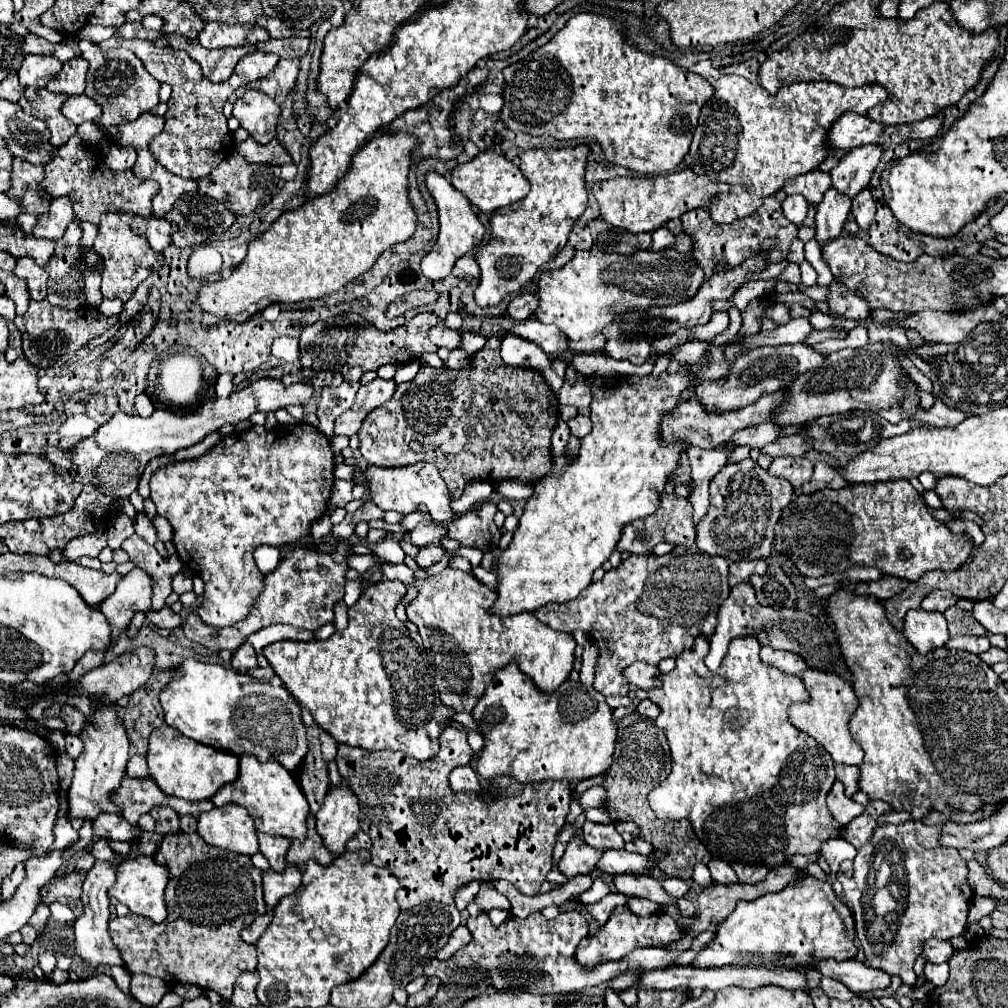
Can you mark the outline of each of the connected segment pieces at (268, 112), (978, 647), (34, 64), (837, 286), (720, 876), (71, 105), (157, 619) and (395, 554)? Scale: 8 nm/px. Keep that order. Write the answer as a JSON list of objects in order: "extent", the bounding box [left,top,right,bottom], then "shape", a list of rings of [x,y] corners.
[{"extent":[232,91,282,145],"shape":[[[246,91],[236,99],[232,115],[258,143],[266,145],[276,137],[280,111],[282,107],[270,95],[264,95],[262,91]]]},{"extent":[946,635,990,655],"shape":[[[964,635],[964,637],[954,637],[946,643],[948,649],[962,649],[962,651],[968,651],[968,653],[974,653],[974,655],[980,655],[984,651],[988,651],[990,647],[990,641],[988,637],[974,637],[974,635]]]},{"extent":[18,55,62,87],"shape":[[[28,55],[18,71],[18,77],[24,87],[46,87],[48,79],[52,79],[60,67],[62,63],[52,55]]]},{"extent":[828,280,868,321],"shape":[[[834,280],[828,287],[828,309],[832,315],[840,315],[844,319],[852,321],[864,321],[868,319],[868,303],[856,297],[846,285]]]},{"extent":[708,859,738,885],"shape":[[[712,859],[708,863],[708,869],[712,873],[712,879],[716,883],[720,883],[720,885],[734,885],[734,883],[738,883],[738,877],[736,877],[734,869],[722,859]]]},{"extent":[62,95,100,125],"shape":[[[72,95],[72,97],[66,99],[62,113],[74,125],[82,125],[84,121],[96,121],[100,117],[100,107],[88,95]]]},{"extent":[146,607,182,629],"shape":[[[164,607],[160,611],[154,611],[150,609],[146,613],[146,619],[158,627],[166,627],[166,629],[174,629],[174,627],[180,627],[182,625],[182,619],[178,613],[174,613],[170,607]]]},{"extent":[373,538,405,564],"shape":[[[391,538],[385,539],[384,542],[373,547],[374,556],[384,559],[392,564],[400,564],[404,562],[405,553],[399,543]]]}]

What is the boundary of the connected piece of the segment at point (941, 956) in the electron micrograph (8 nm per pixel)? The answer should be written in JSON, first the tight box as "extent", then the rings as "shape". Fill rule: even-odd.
{"extent":[922,939,956,963],"shape":[[[928,939],[928,943],[924,943],[924,949],[922,949],[922,953],[926,955],[926,961],[930,963],[944,963],[952,957],[954,951],[956,951],[954,945],[942,939]]]}

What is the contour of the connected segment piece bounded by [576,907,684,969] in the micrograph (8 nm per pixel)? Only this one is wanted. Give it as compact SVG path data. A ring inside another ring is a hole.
M618 907L612 911L610 919L608 919L608 923L604 923L604 927L600 927L594 935L588 935L580 941L580 947L576 947L576 961L584 969L594 969L598 963L624 959L636 947L660 947L670 941L678 941L682 937L682 933L684 931L676 925L676 921L672 917L668 917L664 911L658 911L658 913L642 919L642 917L634 915L632 911L628 911L628 907Z

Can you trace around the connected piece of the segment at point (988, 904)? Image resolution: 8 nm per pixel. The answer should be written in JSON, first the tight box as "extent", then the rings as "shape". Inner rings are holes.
{"extent":[968,896,998,923],"shape":[[[975,896],[970,906],[968,923],[976,923],[976,921],[980,921],[984,915],[990,915],[990,913],[996,911],[996,909],[998,909],[996,899]]]}

